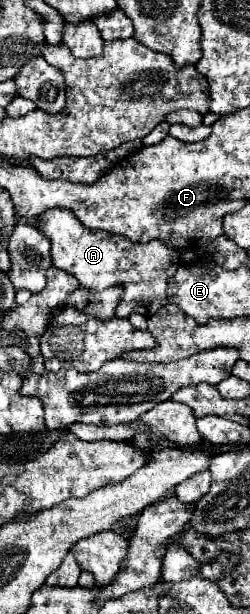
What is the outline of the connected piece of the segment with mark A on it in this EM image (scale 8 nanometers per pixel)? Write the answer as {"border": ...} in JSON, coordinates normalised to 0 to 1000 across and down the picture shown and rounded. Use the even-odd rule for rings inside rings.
{"border":[[[236,339],[164,349],[148,371],[204,391],[212,430],[300,450],[324,469],[348,469],[364,476],[396,476],[444,466],[492,469],[492,479],[476,482],[476,495],[460,502],[468,518],[516,518],[524,508],[556,508],[596,518],[612,508],[668,495],[668,459],[724,430],[708,407],[668,404],[636,391],[604,391],[588,397],[524,397],[524,391],[492,391],[492,384],[436,378],[364,378],[332,371],[332,365],[316,365],[284,345]]]}

